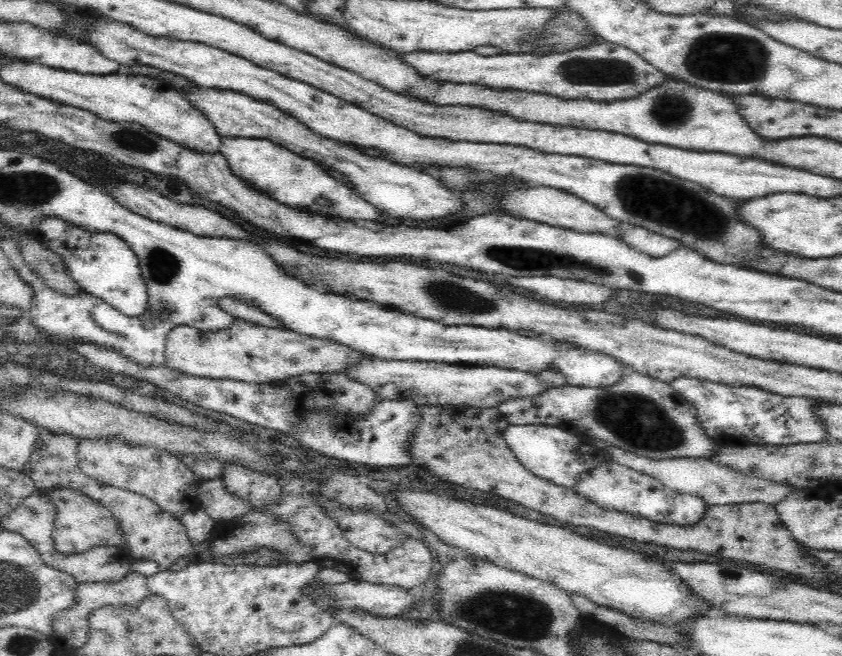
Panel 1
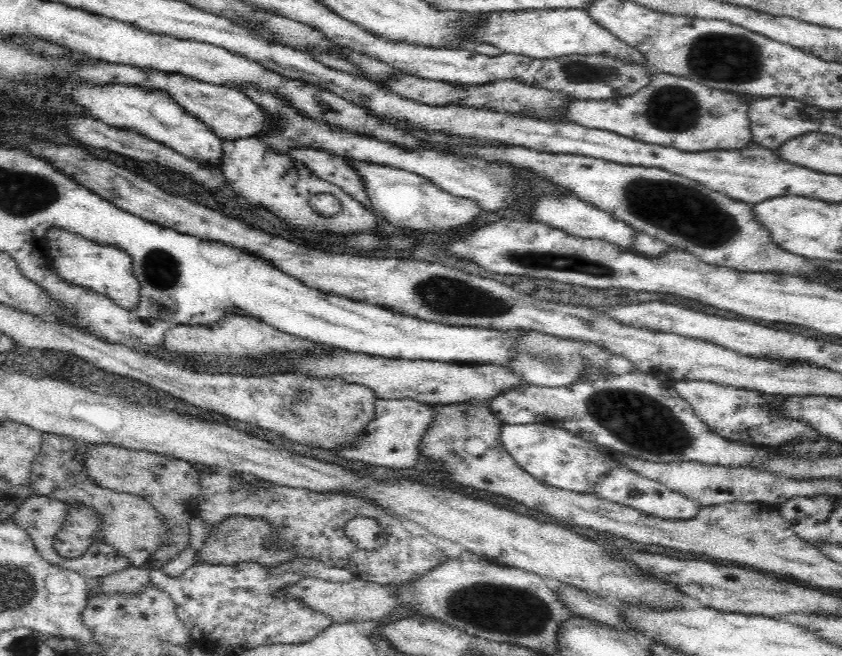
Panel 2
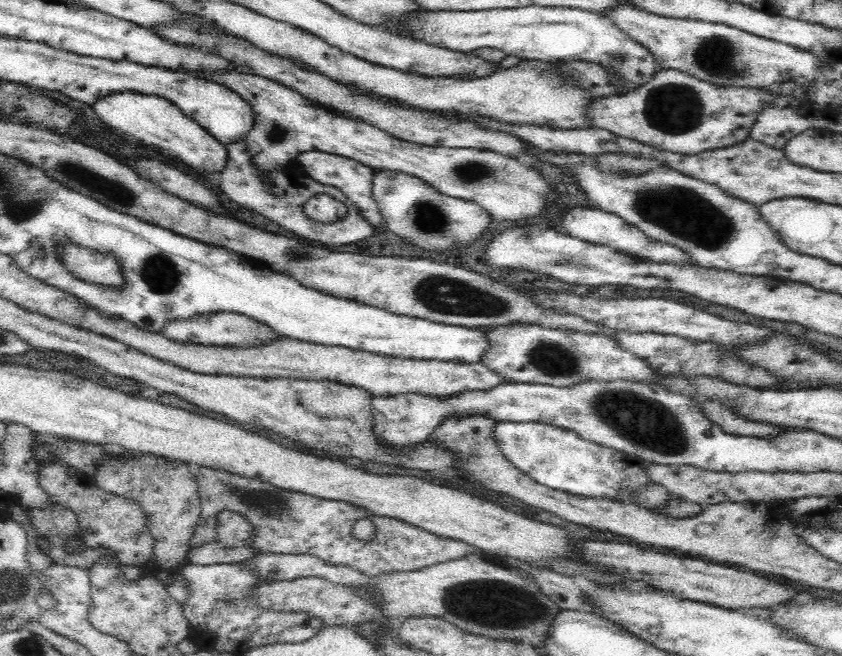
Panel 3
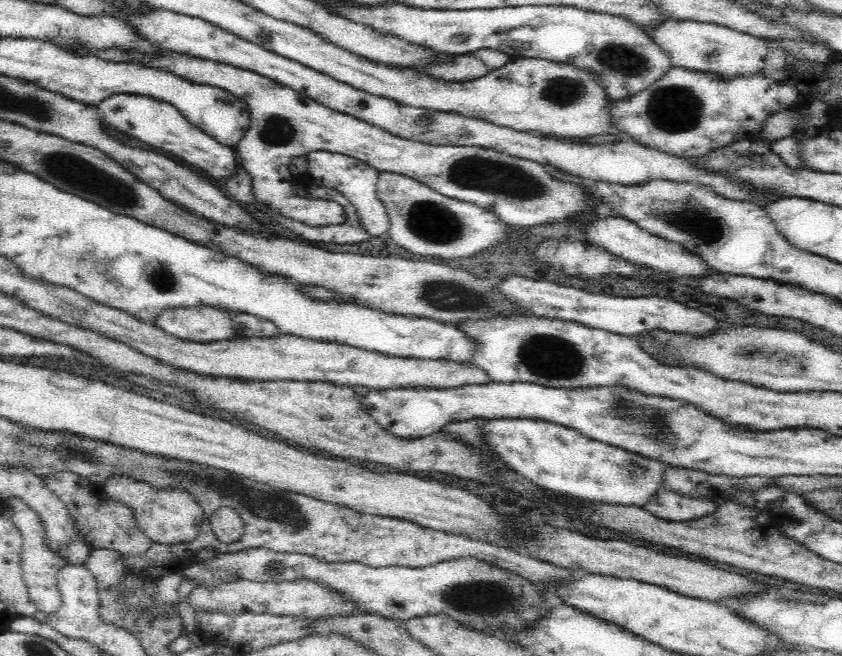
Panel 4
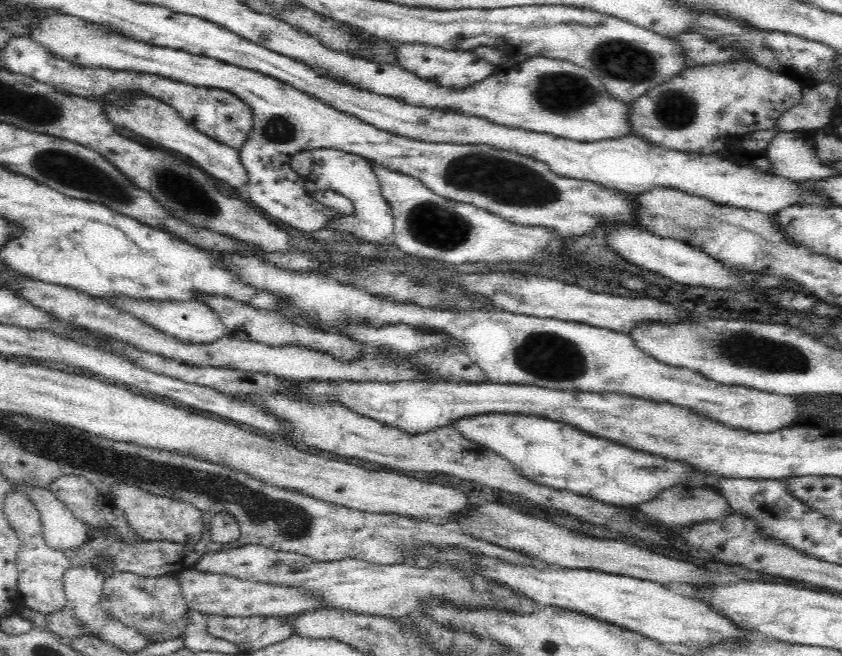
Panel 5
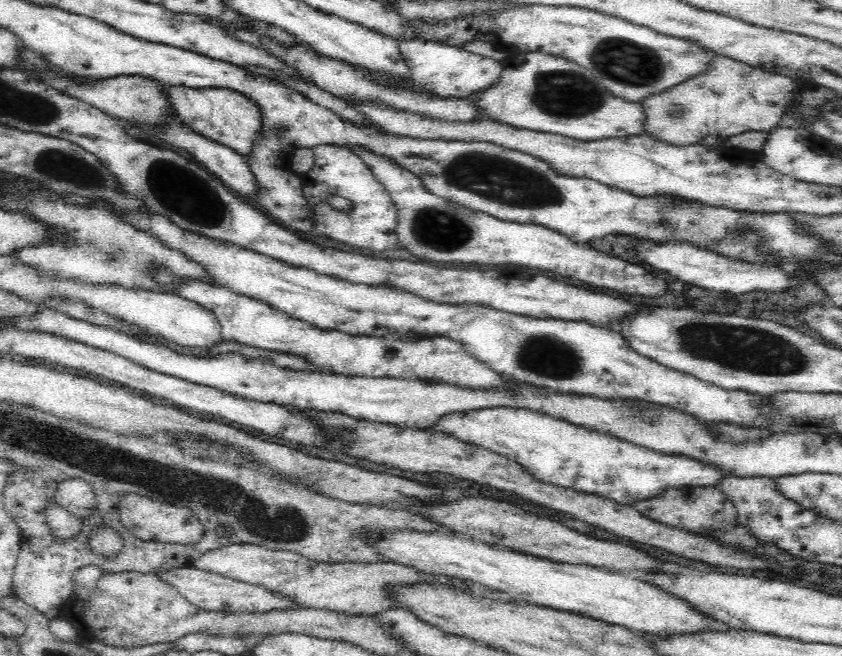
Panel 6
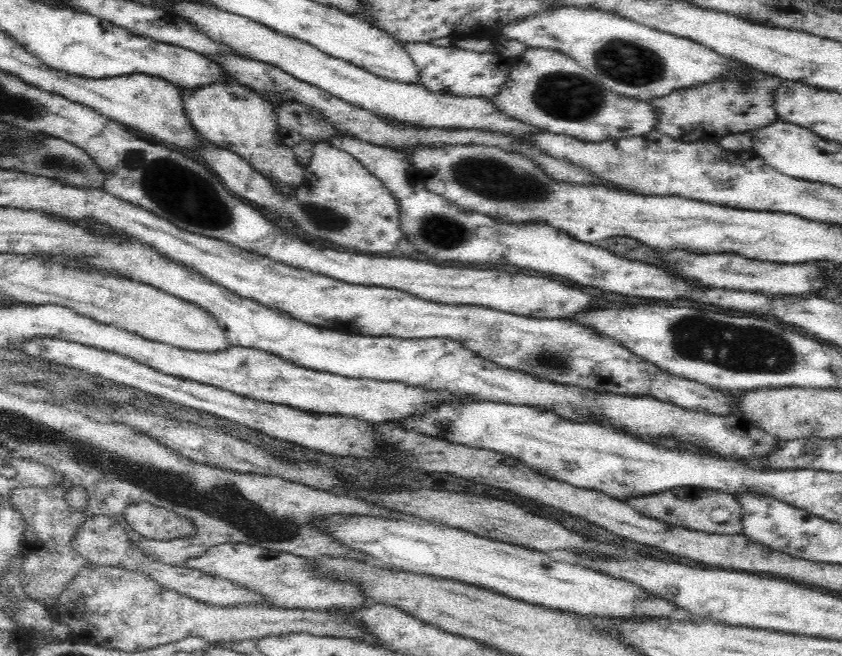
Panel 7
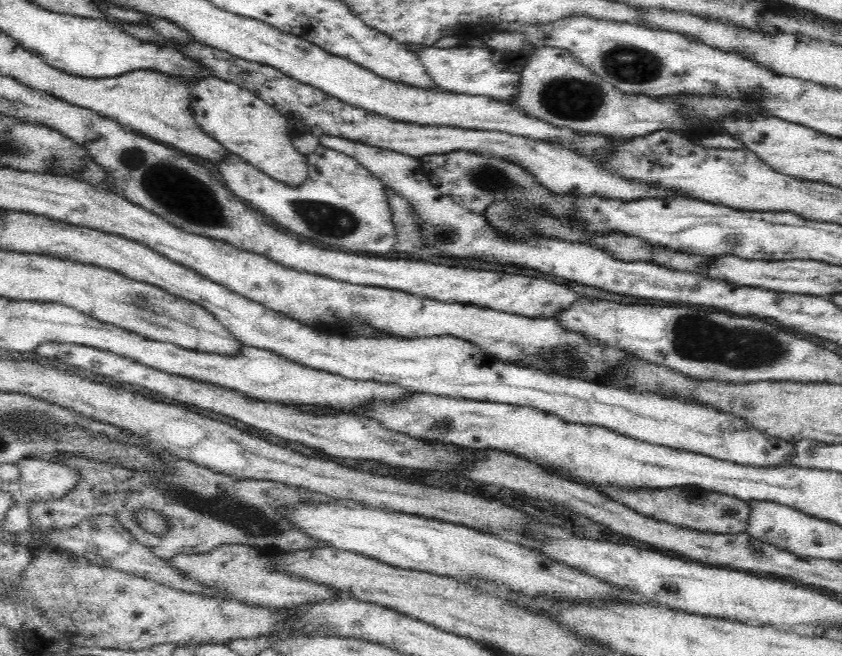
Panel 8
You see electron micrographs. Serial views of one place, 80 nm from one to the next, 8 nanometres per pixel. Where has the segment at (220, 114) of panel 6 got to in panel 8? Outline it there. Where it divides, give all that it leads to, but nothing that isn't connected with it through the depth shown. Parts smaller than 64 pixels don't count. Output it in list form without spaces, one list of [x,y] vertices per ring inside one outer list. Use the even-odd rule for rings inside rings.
[[[212,76],[200,80],[195,88],[191,110],[194,120],[208,136],[214,137],[232,155],[239,156],[278,182],[298,186],[306,180],[307,155],[298,152],[292,144],[288,135],[289,121],[273,106],[233,82]]]

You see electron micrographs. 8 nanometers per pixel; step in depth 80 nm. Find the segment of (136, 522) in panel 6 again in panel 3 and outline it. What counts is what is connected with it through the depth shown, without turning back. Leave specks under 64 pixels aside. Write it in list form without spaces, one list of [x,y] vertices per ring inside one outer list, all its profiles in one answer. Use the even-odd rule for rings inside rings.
[[[111,451],[110,460],[95,474],[98,488],[116,496],[138,503],[144,511],[146,529],[154,541],[153,554],[157,565],[164,571],[171,571],[187,563],[189,542],[196,530],[201,528],[201,502],[196,490],[196,481],[186,466],[172,466],[164,458],[133,454],[126,451]]]

